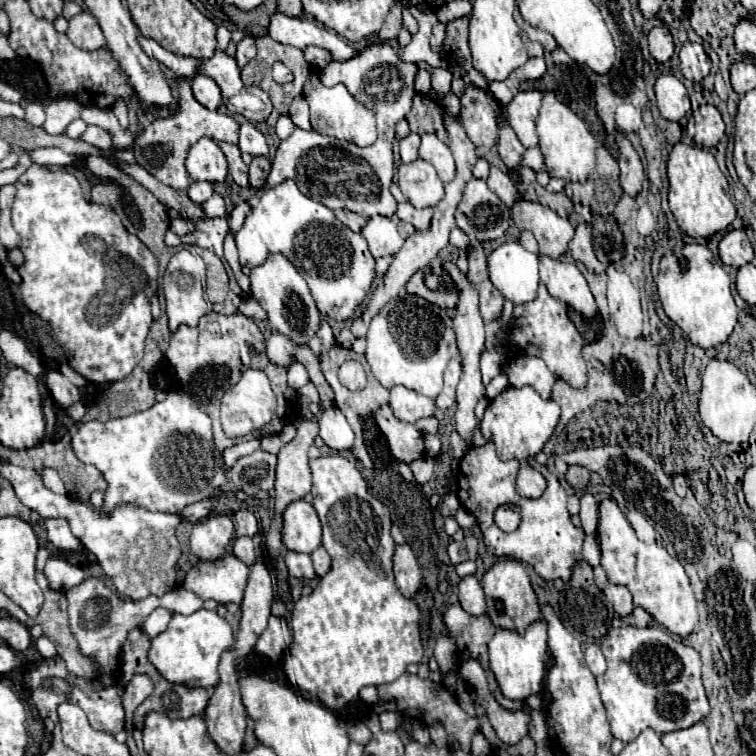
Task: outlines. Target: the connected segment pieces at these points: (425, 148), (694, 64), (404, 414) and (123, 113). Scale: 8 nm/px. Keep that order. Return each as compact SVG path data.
M424 134L422 136L420 158L430 162L436 168L436 172L438 172L442 182L450 182L454 178L456 166L454 166L452 150L442 140L438 140L436 136L432 136L432 134Z
M686 42L679 52L680 70L686 79L700 82L710 73L710 50L702 44Z
M404 386L390 388L390 408L394 416L402 422L416 422L420 418L438 414L438 408L432 398L420 396Z
M122 98L117 99L116 103L112 107L112 111L118 118L121 126L123 128L128 128L129 127L128 109L126 102Z

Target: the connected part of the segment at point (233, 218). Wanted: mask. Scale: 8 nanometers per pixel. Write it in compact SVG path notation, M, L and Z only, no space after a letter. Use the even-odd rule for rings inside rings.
M248 202L238 204L238 206L232 210L232 214L228 216L230 230L232 230L232 232L238 232L238 230L240 230L240 224L244 222L244 218L246 218L248 214L250 214L250 204L248 204Z

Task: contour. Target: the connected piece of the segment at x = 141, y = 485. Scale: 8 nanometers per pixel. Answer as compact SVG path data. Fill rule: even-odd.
M170 392L164 402L156 402L152 408L130 414L126 418L80 424L78 432L72 438L72 446L76 456L82 462L96 466L108 482L100 514L110 514L118 504L136 504L150 512L180 514L184 506L210 498L226 482L224 464L212 442L210 416L180 392Z

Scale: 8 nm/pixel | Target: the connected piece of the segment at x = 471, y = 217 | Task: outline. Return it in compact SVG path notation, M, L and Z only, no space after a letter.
M472 178L466 184L464 198L456 212L456 224L474 242L490 242L502 238L508 230L510 210L488 188L484 180Z

